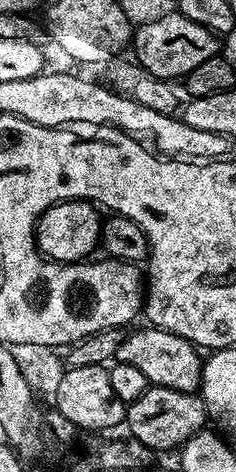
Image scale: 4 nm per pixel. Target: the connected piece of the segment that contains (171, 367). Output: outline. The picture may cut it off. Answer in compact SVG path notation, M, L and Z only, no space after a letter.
M143 326L140 332L128 331L116 350L114 359L120 364L137 366L137 370L145 374L148 385L156 388L194 393L200 391L204 357L194 344L172 332L154 326Z

